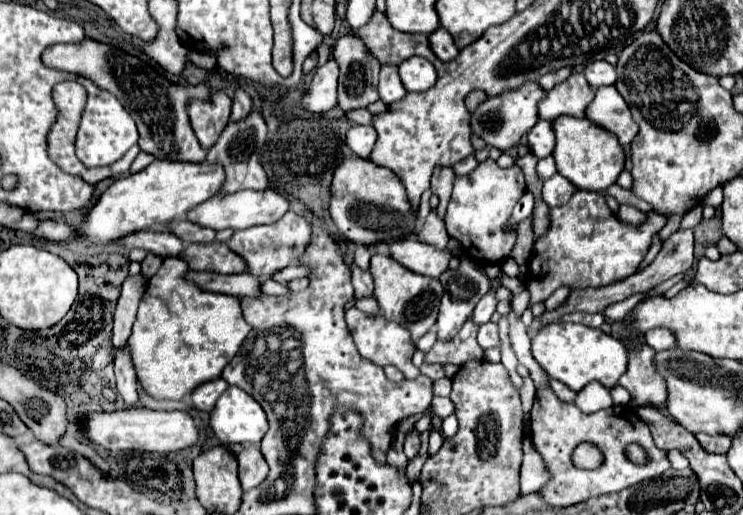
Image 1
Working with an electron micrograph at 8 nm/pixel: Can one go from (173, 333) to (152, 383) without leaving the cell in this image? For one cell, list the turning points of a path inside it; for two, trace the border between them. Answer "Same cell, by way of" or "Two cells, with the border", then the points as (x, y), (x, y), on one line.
Same cell, by way of (162, 358)

